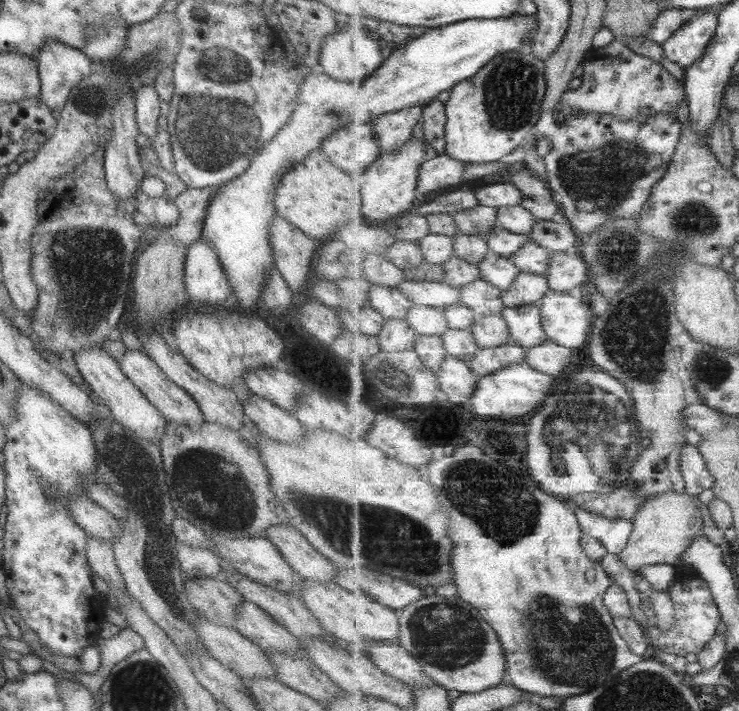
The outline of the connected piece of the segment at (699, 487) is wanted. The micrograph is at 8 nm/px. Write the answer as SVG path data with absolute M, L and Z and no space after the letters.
M690 443L685 444L681 466L683 475L687 479L688 494L704 494L706 490L713 490L716 479L712 476L699 447Z

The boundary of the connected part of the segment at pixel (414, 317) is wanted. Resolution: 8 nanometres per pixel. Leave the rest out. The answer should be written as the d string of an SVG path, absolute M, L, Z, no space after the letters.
M425 305L412 307L407 322L423 336L443 336L451 329L442 309Z

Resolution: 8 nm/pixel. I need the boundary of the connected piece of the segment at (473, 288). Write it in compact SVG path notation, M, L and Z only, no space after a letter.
M481 279L468 284L468 286L462 288L462 292L462 302L480 315L498 315L507 308L503 297L504 292L487 280Z

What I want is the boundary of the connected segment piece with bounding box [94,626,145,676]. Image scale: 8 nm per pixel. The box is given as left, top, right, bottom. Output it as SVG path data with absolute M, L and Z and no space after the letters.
M129 626L121 628L112 638L98 637L95 646L99 648L101 665L98 676L108 676L117 662L127 659L133 652L145 647L145 640Z

